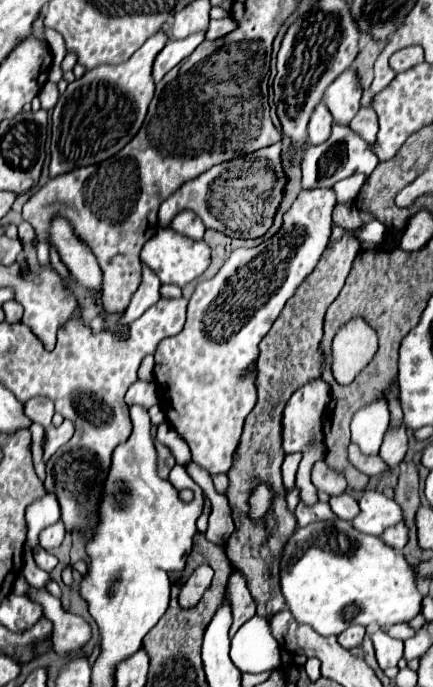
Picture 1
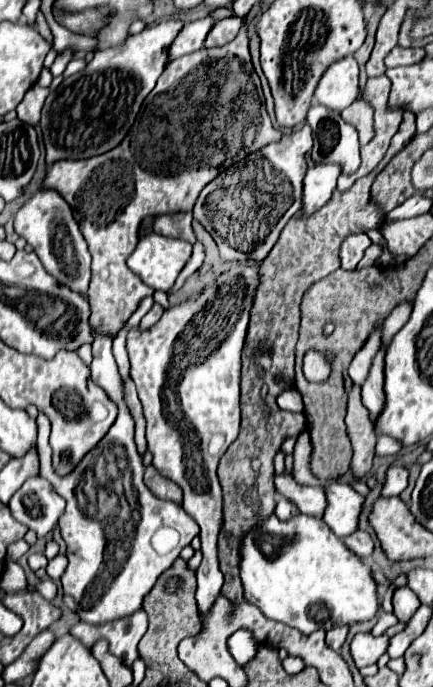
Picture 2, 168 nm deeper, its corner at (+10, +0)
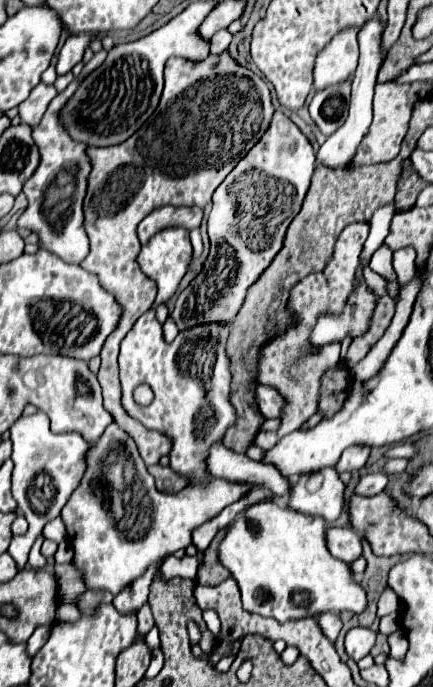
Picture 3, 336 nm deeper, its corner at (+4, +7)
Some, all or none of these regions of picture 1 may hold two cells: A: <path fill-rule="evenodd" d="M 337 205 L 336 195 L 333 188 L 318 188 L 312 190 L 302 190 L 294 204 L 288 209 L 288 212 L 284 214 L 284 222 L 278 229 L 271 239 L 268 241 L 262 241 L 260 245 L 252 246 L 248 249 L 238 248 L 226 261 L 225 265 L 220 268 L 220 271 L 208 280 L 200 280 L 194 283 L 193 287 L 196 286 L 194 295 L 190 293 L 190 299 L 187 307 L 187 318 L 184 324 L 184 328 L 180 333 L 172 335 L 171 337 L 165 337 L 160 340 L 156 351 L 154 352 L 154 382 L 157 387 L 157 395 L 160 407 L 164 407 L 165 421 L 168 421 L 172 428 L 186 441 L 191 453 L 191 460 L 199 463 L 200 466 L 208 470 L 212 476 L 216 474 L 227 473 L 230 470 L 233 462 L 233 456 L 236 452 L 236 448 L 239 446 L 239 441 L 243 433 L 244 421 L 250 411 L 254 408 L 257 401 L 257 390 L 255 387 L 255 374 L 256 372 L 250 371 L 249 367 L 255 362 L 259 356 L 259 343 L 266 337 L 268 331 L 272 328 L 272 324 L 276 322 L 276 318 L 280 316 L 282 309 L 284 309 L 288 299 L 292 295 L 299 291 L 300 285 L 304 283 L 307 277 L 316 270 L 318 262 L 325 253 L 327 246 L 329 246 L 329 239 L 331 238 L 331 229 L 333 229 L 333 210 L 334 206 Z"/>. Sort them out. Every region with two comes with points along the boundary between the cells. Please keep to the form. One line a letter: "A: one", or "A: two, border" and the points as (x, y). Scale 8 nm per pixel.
A: one

